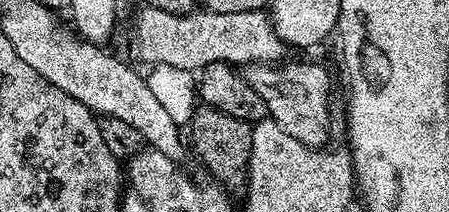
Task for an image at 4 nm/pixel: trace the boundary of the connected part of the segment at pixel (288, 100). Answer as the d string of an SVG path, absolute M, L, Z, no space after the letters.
M289 61L247 63L241 72L249 87L261 95L270 120L303 145L326 146L327 132L331 129L331 77L323 65L314 65L311 61Z

